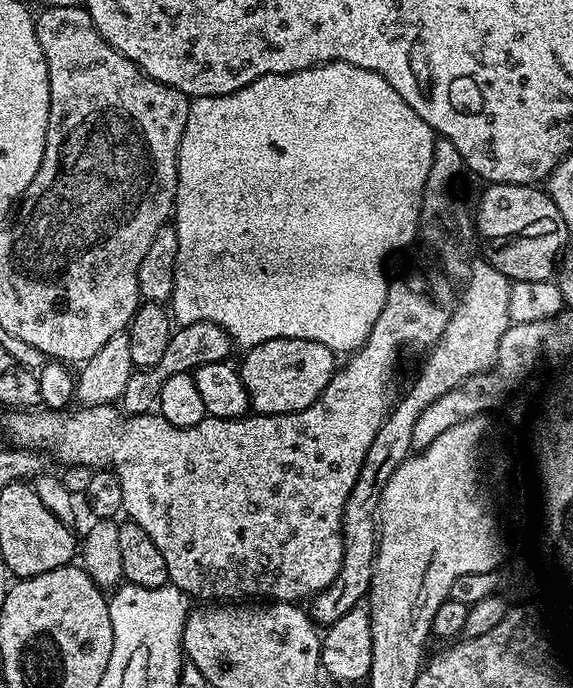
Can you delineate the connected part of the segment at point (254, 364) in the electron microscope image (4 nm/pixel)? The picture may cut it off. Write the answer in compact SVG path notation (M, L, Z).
M274 338L243 353L244 361L238 371L253 413L261 416L281 416L287 412L306 410L320 397L338 367L334 353L322 342L310 342L302 338Z

